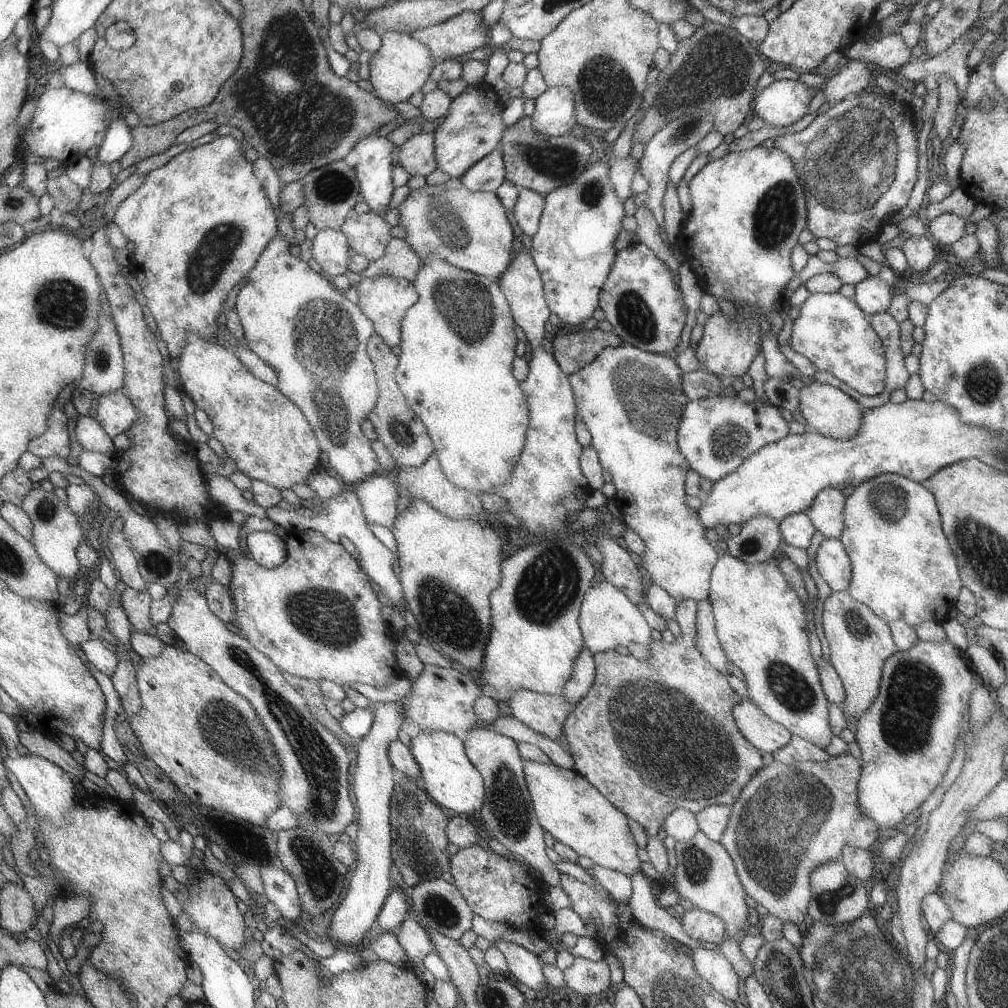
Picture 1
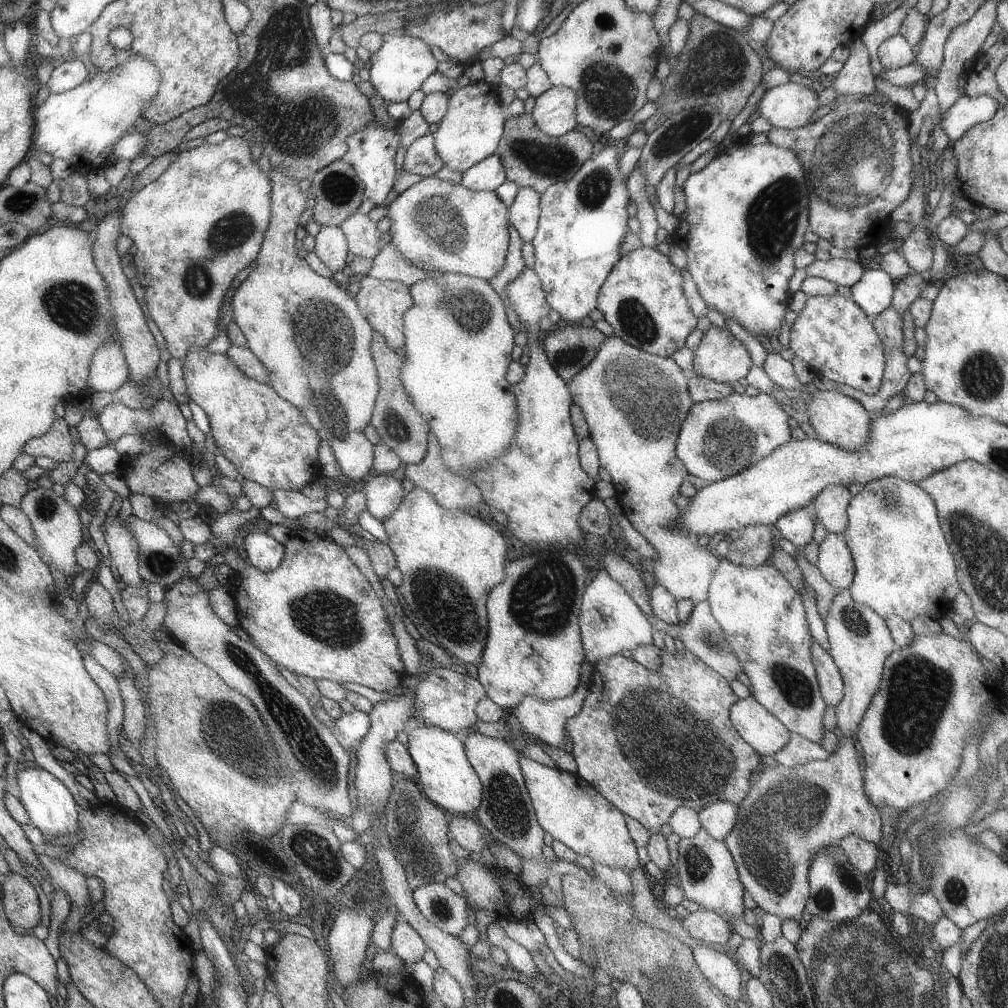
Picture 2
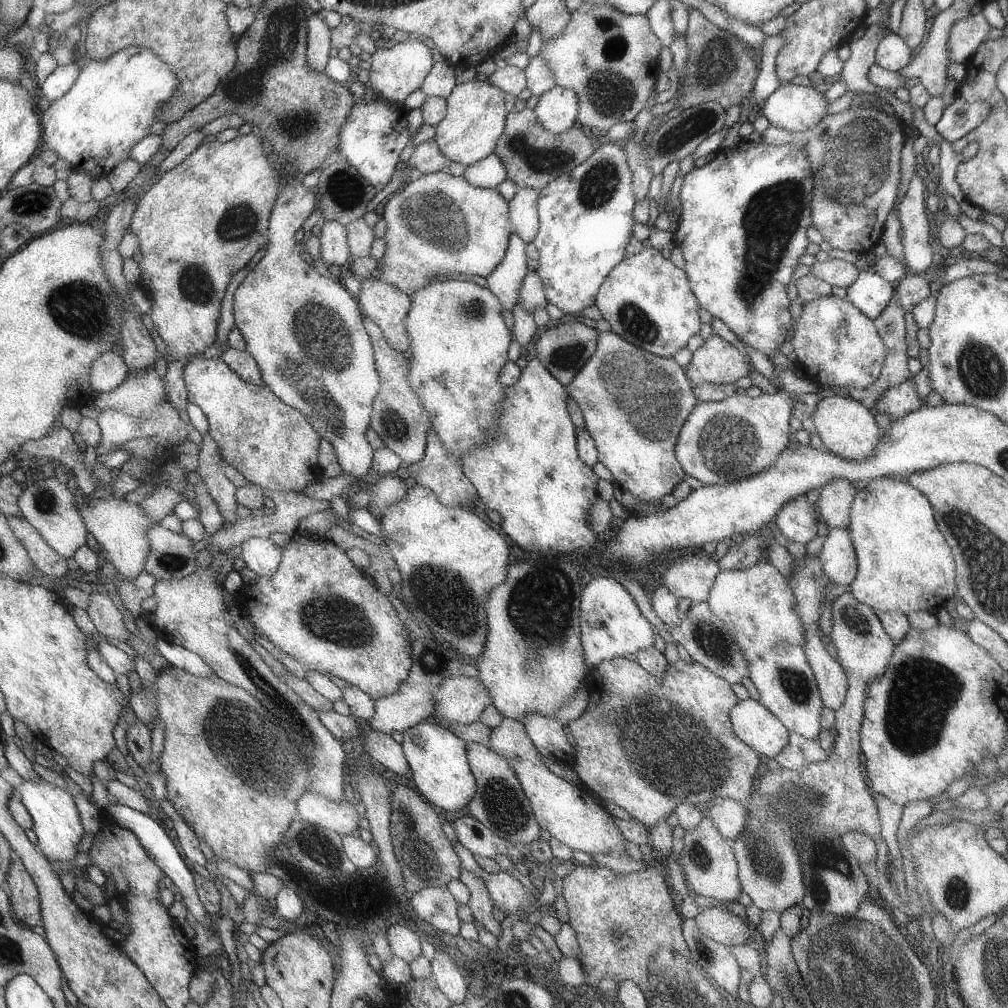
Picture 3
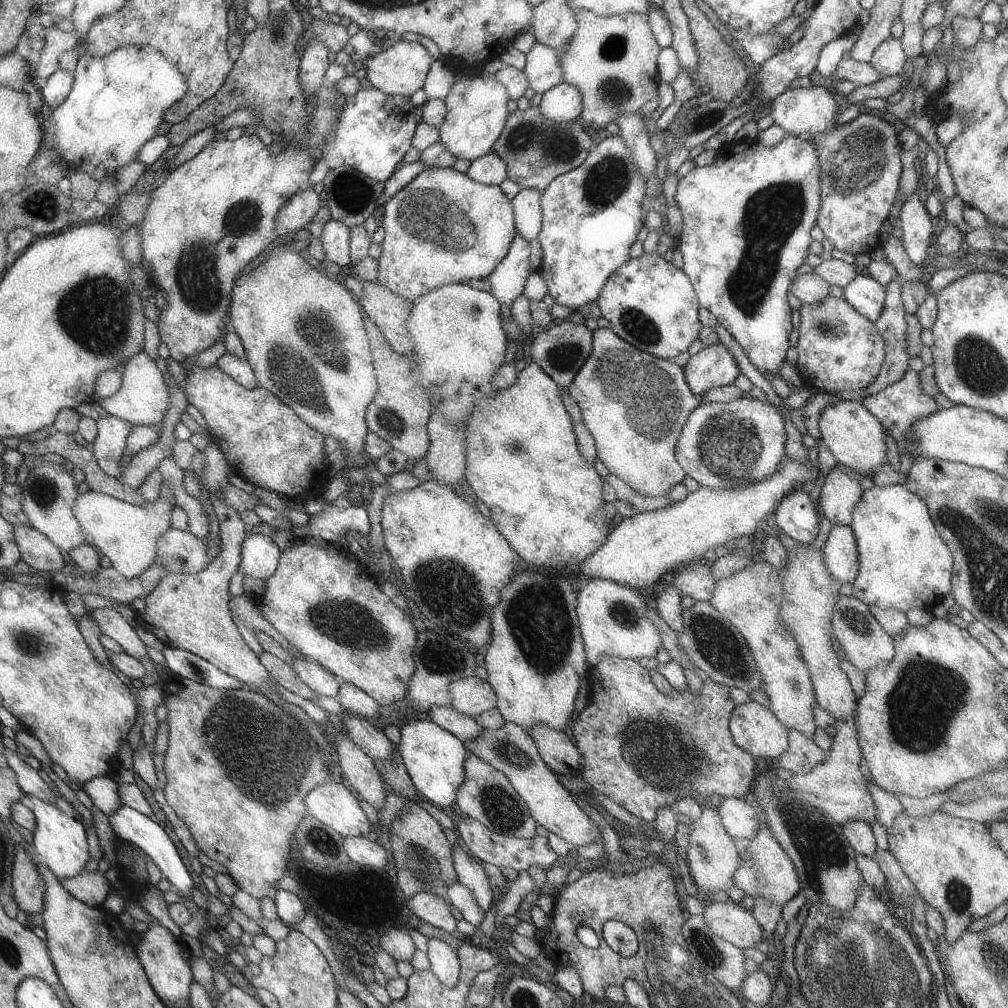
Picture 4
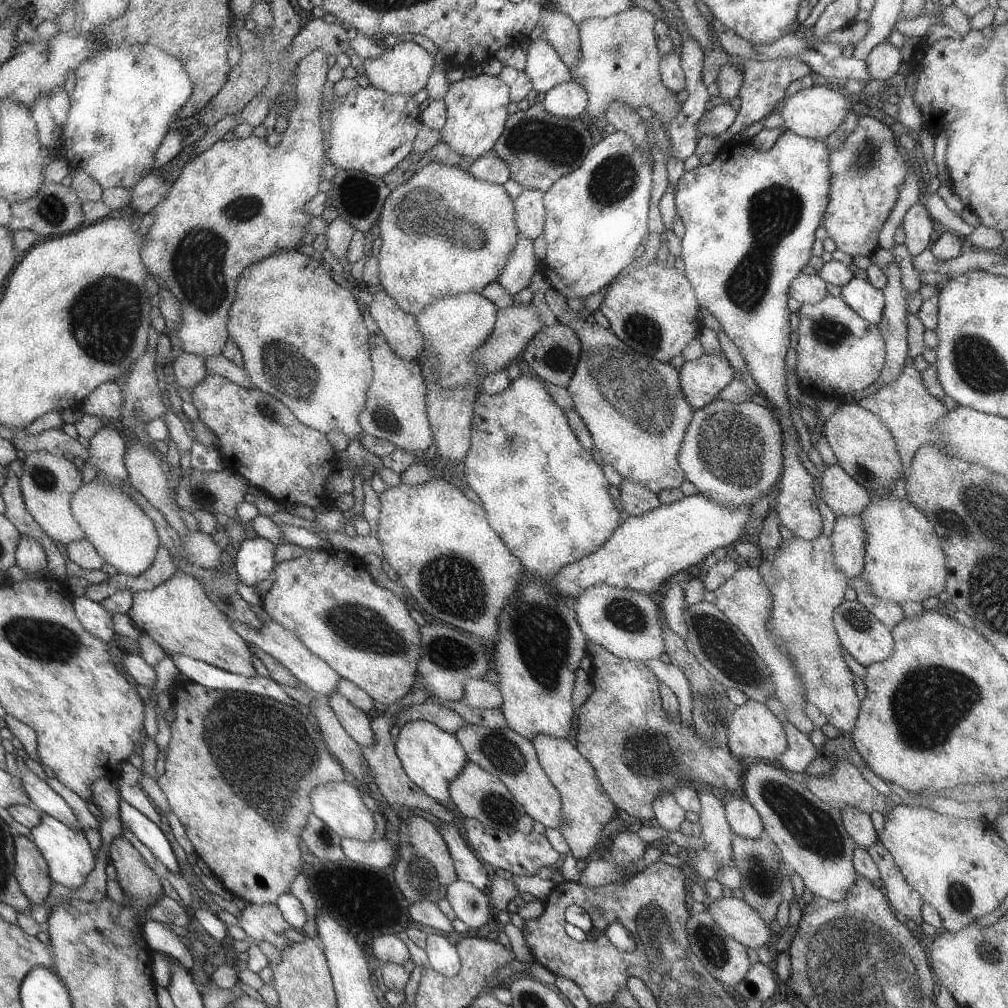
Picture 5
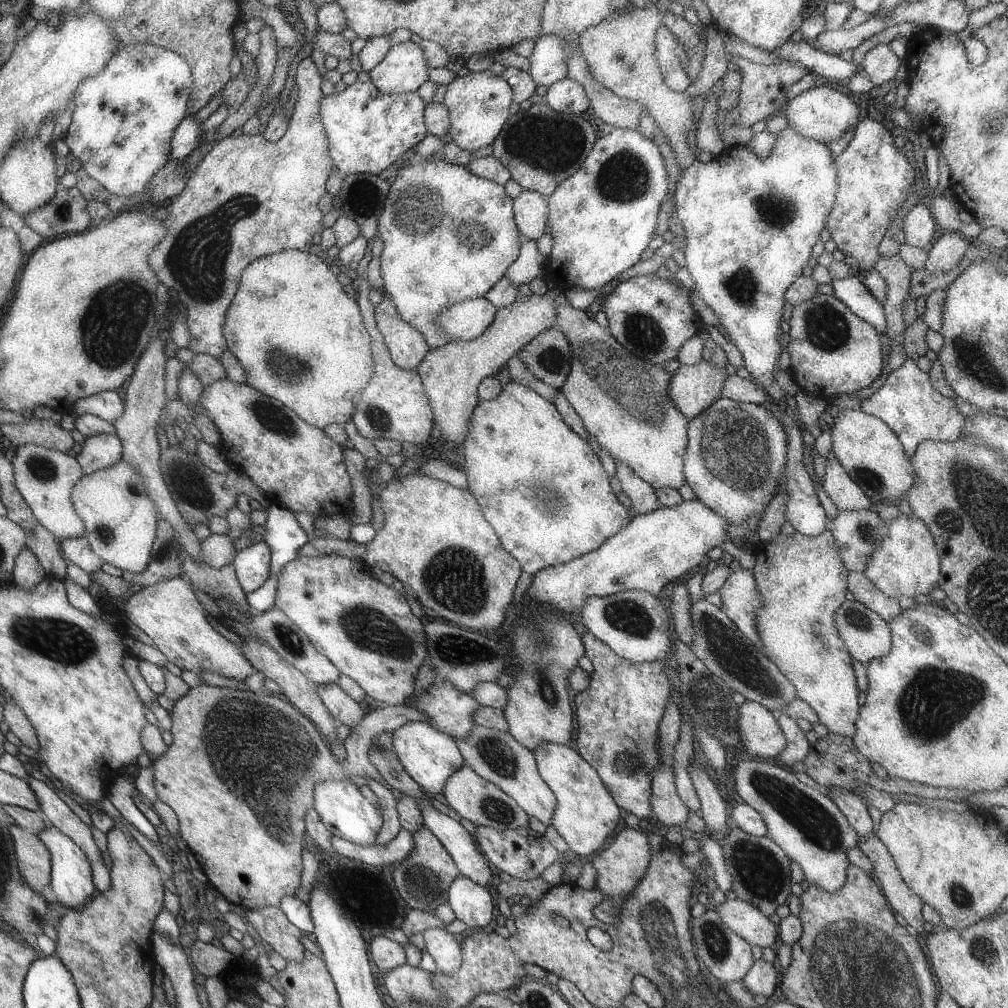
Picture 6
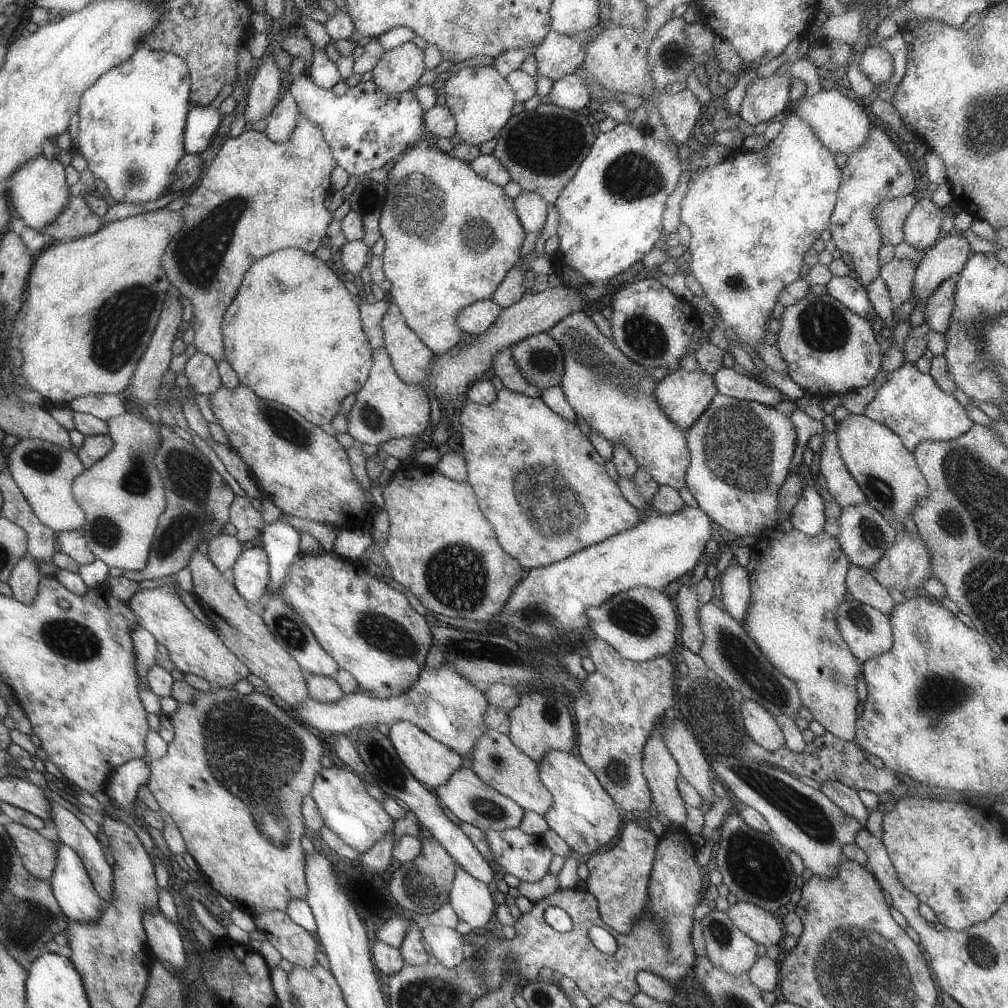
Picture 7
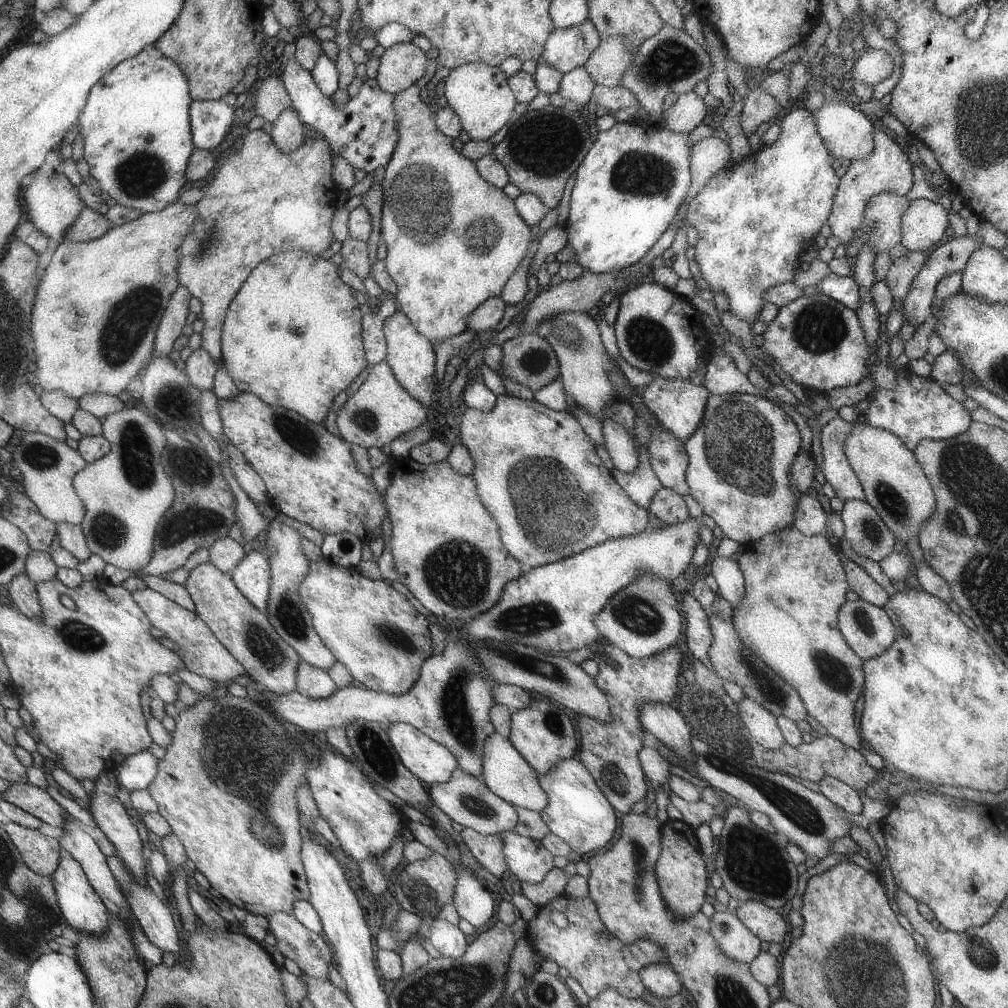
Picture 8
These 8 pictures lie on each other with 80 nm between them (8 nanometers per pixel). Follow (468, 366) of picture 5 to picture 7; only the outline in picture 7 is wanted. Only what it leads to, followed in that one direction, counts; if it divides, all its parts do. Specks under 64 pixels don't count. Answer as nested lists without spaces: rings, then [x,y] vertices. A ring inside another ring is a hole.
[[[491,299],[478,300],[456,316],[456,325],[462,334],[479,335],[491,328],[500,310],[501,306]]]

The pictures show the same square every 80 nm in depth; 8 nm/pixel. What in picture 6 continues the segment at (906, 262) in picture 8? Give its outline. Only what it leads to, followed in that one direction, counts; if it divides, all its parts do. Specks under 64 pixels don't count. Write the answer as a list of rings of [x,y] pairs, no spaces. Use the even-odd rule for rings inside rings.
[[[895,254],[890,257],[881,257],[877,260],[875,270],[883,278],[886,284],[884,298],[884,316],[886,318],[886,330],[883,334],[884,354],[890,350],[889,345],[893,342],[902,345],[905,326],[901,319],[901,306],[909,295],[909,276],[911,270],[903,260]]]

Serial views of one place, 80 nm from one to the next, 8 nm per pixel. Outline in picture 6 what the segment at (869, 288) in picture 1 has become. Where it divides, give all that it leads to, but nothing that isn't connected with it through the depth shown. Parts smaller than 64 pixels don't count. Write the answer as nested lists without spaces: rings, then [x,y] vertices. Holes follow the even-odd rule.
[[[851,274],[844,279],[832,279],[833,296],[856,313],[861,320],[868,321],[880,334],[886,330],[883,305],[869,292],[868,287]]]

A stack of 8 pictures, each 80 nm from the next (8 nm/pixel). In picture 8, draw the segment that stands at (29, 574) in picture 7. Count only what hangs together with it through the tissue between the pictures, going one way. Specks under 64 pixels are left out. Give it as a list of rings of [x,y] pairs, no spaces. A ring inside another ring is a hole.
[[[27,570],[17,575],[6,588],[12,602],[21,613],[34,621],[42,618],[43,609],[37,584],[29,578]]]

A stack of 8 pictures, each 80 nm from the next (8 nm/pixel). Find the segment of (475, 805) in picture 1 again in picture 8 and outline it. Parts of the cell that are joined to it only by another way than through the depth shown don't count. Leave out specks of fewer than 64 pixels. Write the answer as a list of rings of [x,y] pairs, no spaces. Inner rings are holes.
[[[393,723],[388,733],[409,772],[425,786],[447,782],[457,769],[453,753],[413,725]]]

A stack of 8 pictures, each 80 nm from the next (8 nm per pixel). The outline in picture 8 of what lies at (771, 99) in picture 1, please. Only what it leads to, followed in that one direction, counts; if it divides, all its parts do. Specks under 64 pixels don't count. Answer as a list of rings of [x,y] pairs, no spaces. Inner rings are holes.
[[[837,99],[831,102],[825,100],[821,108],[812,114],[812,119],[820,133],[821,140],[824,141],[833,158],[842,158],[850,162],[861,161],[873,150],[871,122],[859,110],[853,110],[853,106],[847,102],[841,103]]]

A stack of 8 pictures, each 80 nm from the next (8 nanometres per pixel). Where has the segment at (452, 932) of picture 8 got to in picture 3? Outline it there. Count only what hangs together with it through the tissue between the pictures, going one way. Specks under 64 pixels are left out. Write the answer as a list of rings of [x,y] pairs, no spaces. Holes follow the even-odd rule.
[[[434,951],[430,960],[430,974],[440,992],[455,1005],[465,1000],[467,982],[447,953]]]

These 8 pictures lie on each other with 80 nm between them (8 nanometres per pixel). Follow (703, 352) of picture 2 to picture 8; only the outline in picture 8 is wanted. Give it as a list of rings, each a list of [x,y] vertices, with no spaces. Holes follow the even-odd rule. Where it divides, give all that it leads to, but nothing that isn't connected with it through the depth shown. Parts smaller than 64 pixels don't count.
[[[655,375],[648,386],[643,386],[640,395],[642,404],[648,408],[650,413],[654,414],[654,418],[660,426],[684,443],[693,436],[702,421],[709,393],[702,384],[700,386],[693,385],[689,378],[680,381],[679,379],[663,379]]]

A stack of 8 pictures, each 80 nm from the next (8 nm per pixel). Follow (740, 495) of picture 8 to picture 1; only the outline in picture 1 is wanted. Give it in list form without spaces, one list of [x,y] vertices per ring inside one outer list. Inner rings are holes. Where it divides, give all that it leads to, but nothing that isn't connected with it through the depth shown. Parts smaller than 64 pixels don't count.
[[[737,394],[732,397],[717,395],[702,399],[693,399],[683,406],[679,427],[676,430],[676,443],[679,452],[686,458],[688,468],[700,477],[707,478],[711,483],[723,478],[736,470],[749,455],[760,450],[767,443],[772,443],[787,436],[787,422],[779,413],[777,407],[769,403],[766,398],[756,398],[753,402],[745,402]]]

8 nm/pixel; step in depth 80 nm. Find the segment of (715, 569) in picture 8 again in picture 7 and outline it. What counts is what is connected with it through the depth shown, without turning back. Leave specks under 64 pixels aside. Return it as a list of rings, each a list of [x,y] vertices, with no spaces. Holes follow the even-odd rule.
[[[735,562],[730,563],[720,573],[719,584],[721,608],[731,615],[731,618],[742,624],[746,608],[751,603],[750,580],[745,568]]]

